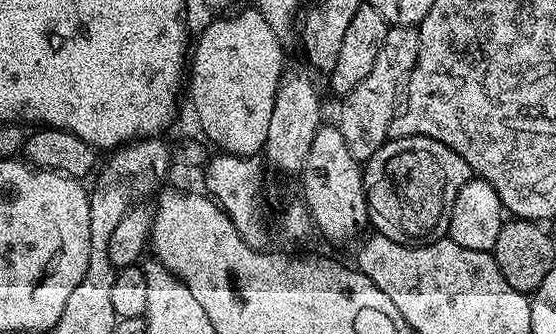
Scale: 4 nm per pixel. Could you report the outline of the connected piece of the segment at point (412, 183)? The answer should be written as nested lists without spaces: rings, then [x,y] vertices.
[[[405,136],[404,138],[387,139],[386,143],[380,146],[380,150],[376,150],[376,154],[372,154],[372,158],[365,161],[362,173],[362,181],[364,182],[364,190],[366,191],[366,205],[370,211],[369,227],[377,235],[384,238],[392,238],[392,242],[396,242],[397,244],[430,244],[434,240],[441,240],[450,231],[450,215],[452,214],[452,206],[456,202],[456,194],[460,194],[460,190],[471,178],[472,173],[468,162],[464,162],[464,158],[460,158],[460,154],[456,154],[456,150],[448,150],[448,146],[444,146],[432,138]]]

